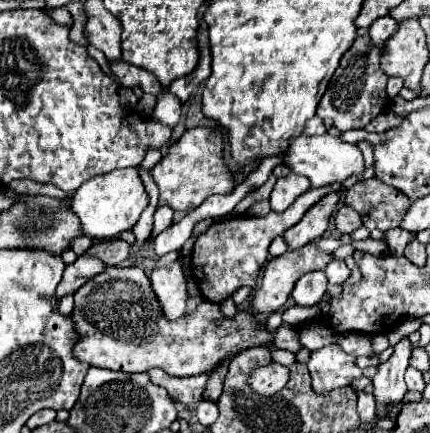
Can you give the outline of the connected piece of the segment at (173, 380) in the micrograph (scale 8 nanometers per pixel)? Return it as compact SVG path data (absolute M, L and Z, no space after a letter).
M150 369L148 375L150 375L152 383L156 383L158 387L164 387L170 393L170 397L174 397L174 401L180 401L184 405L194 405L202 399L204 385L206 385L206 379L208 379L208 373L178 379L178 377L170 377L162 369Z

